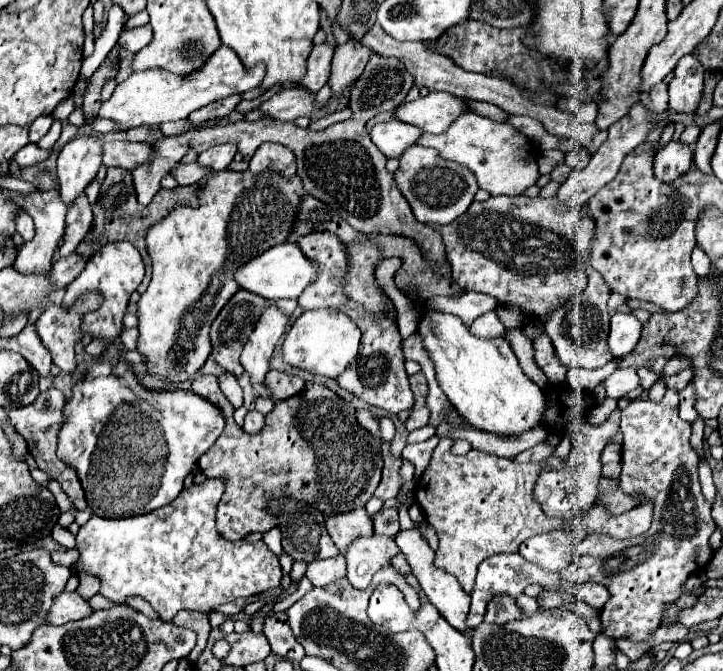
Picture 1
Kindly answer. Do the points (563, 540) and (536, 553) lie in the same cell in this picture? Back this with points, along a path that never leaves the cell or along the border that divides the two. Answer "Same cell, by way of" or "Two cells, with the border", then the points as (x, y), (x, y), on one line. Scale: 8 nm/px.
Same cell, by way of (539, 556)

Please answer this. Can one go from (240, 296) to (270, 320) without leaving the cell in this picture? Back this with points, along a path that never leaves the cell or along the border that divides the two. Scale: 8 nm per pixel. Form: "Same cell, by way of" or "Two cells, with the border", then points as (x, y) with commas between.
Two cells, with the border (245, 372), (245, 368), (241, 365), (240, 360), (243, 347), (249, 340), (251, 333), (253, 333), (262, 312), (267, 311), (273, 303)

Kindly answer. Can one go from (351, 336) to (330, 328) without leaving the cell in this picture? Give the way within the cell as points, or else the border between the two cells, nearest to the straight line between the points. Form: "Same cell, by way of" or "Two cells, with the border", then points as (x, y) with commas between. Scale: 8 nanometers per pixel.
Same cell, by way of (339, 340)

